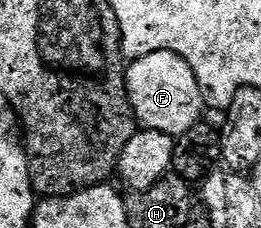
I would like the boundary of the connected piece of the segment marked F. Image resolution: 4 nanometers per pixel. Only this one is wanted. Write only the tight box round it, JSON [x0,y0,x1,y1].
[124,50,205,138]

